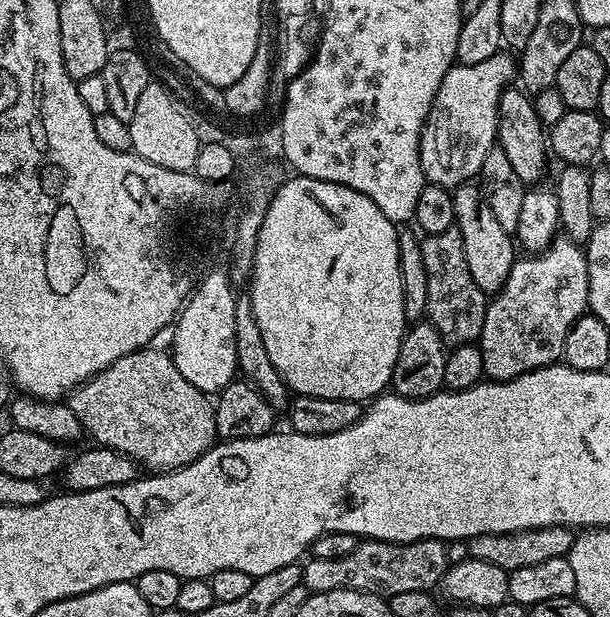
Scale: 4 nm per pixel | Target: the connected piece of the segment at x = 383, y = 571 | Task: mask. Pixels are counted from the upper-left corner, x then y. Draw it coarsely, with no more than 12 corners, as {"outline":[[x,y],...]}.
{"outline":[[437,538],[361,540],[353,554],[310,557],[315,594],[432,591],[450,567]]}

